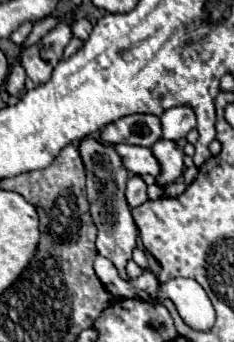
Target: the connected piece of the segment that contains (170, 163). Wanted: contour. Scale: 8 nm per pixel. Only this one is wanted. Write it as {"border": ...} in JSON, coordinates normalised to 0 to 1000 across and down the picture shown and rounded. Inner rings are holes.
{"border":[[[692,404],[684,415],[667,415],[650,427],[650,450],[667,456],[667,468],[692,485],[692,509],[684,509],[684,520],[667,520],[675,538],[709,544],[709,538],[744,532],[761,515],[778,515],[778,503],[786,503],[786,474],[778,474],[786,439],[761,415]]]}

